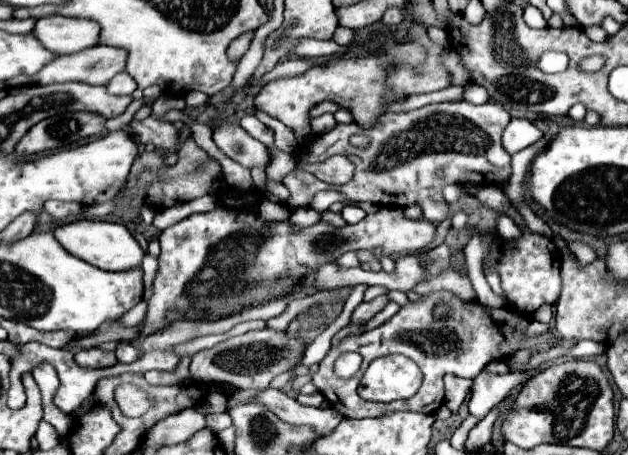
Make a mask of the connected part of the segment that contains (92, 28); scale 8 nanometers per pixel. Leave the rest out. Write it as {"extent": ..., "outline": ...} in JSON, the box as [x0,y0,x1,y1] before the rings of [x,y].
{"extent":[34,17,100,53],"outline":[[[42,17],[34,27],[34,37],[52,53],[76,53],[80,49],[92,47],[98,41],[100,27],[88,19],[70,17]]]}

